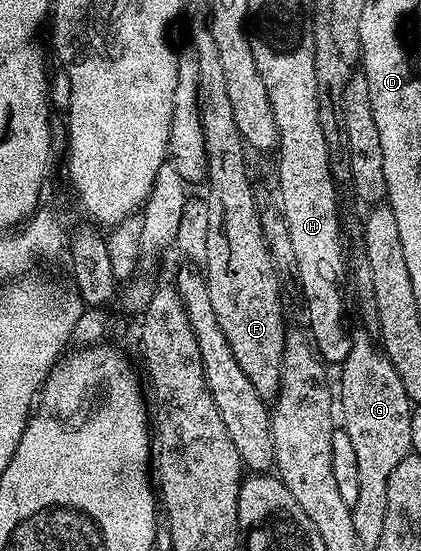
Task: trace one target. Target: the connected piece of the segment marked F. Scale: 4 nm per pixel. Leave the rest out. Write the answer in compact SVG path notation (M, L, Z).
M196 23L196 39L190 43L191 48L196 53L198 61L198 91L200 93L200 120L204 125L204 140L206 141L206 155L208 157L208 173L206 176L206 184L208 183L208 195L206 194L207 220L207 254L206 261L202 265L202 274L208 280L208 288L210 289L210 302L214 308L214 317L218 317L218 325L222 329L222 333L226 336L226 342L230 344L230 353L234 353L234 361L238 361L239 368L242 373L246 373L246 377L250 379L250 385L254 385L254 389L258 391L261 398L265 401L275 400L276 392L280 390L280 374L282 373L282 357L284 356L284 336L286 334L286 326L284 327L284 303L280 300L280 283L282 284L281 276L276 274L276 267L272 264L272 254L268 251L268 246L264 240L264 230L260 224L261 208L256 207L256 195L252 192L252 179L248 176L248 163L244 160L244 151L246 152L246 144L244 138L240 136L238 125L234 125L234 109L230 105L230 96L226 94L226 80L222 74L222 60L218 54L218 44L214 41L214 33L210 23Z

